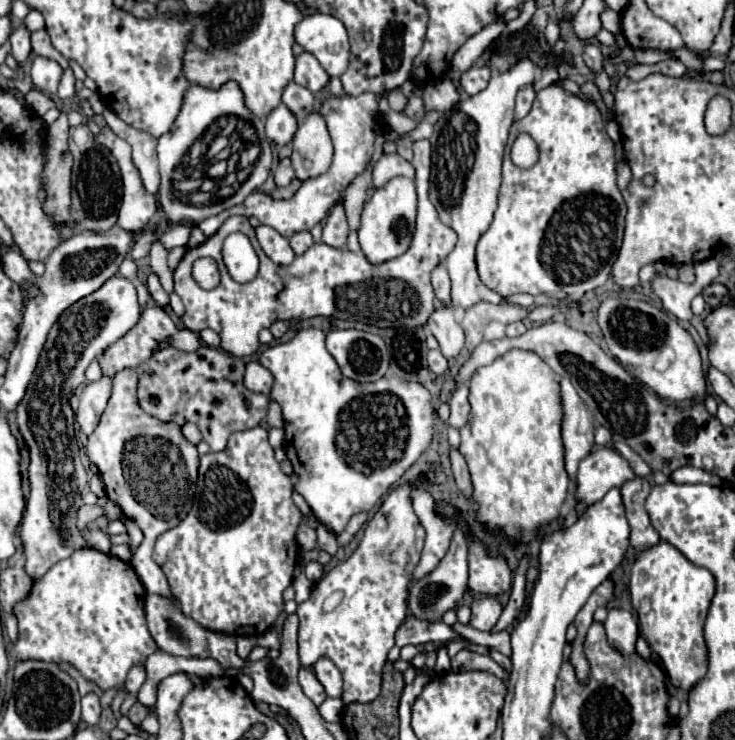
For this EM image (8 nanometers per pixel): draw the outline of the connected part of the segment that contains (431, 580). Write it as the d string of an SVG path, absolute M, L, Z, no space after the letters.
M457 528L453 532L451 546L449 546L445 558L439 562L439 566L429 576L425 576L423 580L419 580L411 586L409 610L413 610L415 618L437 622L437 620L441 620L443 612L447 612L459 604L465 590L467 590L467 540L465 540L465 532L461 528Z

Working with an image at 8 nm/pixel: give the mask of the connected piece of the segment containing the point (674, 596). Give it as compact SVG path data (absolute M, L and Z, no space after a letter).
M659 542L657 546L637 554L637 560L635 560L633 570L631 570L629 590L631 590L633 600L647 598L651 602L651 610L647 614L639 612L638 626L640 635L649 642L653 652L659 656L669 682L673 686L689 690L707 672L707 646L705 646L705 640L703 640L703 624L705 624L705 618L707 618L711 598L715 594L713 574L707 568L699 568L699 566L691 564L675 546L671 546L667 542Z

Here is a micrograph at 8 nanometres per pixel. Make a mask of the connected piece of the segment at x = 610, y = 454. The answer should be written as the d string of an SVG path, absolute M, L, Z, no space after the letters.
M611 446L595 448L587 458L581 460L577 472L575 500L577 510L583 512L589 504L599 502L611 488L623 486L635 478L629 462Z

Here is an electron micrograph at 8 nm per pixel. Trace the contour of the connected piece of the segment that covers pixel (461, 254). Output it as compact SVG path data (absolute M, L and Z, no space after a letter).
M529 60L517 62L511 70L497 74L489 86L475 96L467 96L447 110L435 124L431 140L431 186L429 198L443 224L457 232L457 244L445 258L451 276L451 304L463 310L477 302L501 304L503 298L483 286L475 266L475 244L489 228L497 208L497 192L501 186L501 158L513 122L515 96L523 84L533 82L535 66Z

